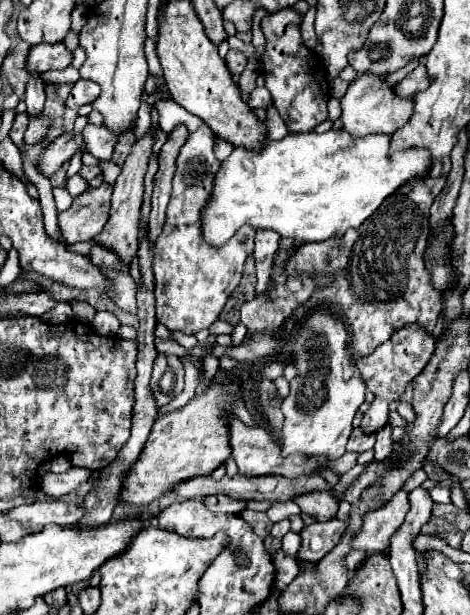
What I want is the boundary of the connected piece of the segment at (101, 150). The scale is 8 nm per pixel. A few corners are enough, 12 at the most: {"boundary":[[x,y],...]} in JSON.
{"boundary":[[87,124],[83,130],[87,152],[111,160],[115,132]]}

